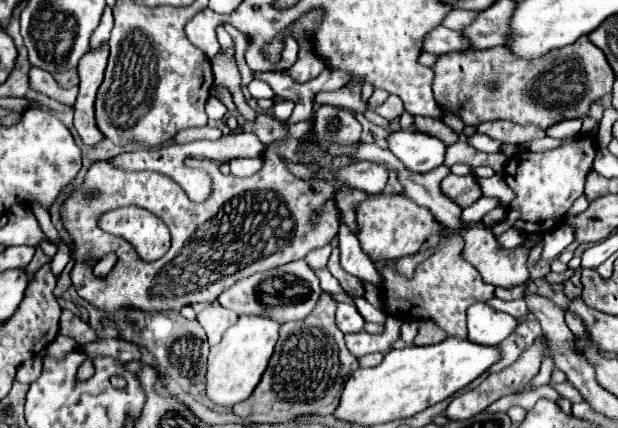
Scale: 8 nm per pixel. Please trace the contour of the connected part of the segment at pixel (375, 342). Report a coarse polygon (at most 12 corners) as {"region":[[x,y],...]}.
{"region":[[388,316],[382,334],[348,334],[346,346],[356,358],[388,354],[400,340],[402,320]]}

